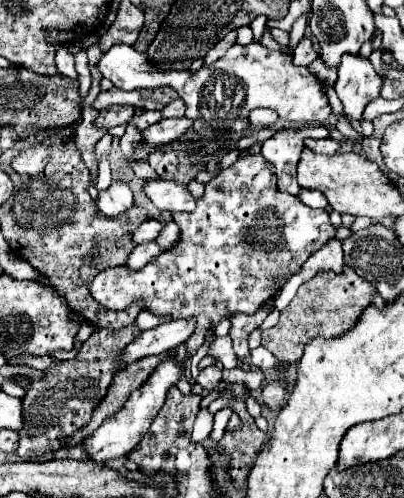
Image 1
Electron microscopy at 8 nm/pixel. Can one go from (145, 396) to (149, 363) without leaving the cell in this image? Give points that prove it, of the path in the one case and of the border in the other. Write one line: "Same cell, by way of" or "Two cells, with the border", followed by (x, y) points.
Two cells, with the border (112, 417), (125, 404), (127, 398), (130, 398), (131, 394), (141, 388), (151, 377), (153, 370), (172, 354)

